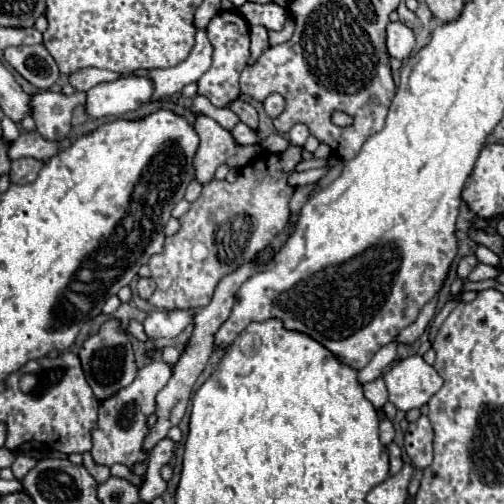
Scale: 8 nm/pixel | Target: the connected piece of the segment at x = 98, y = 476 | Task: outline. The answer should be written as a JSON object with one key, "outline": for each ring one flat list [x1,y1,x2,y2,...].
{"outline":[[91,452,83,454,83,466,89,470,89,474,91,474,99,484,111,476,111,474,109,474,109,468,97,464,97,462,93,460,93,456,91,456]]}

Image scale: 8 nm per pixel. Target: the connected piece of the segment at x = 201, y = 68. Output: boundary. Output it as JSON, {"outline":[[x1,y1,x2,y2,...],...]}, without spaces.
{"outline":[[201,28,195,34,195,46,193,46,191,54,179,66,163,68,163,70,151,70,151,72,139,70,139,74,145,74,145,76,153,78,155,92,153,92,151,100,171,96,175,92,181,92,183,86,187,86,191,82,197,82,209,70,211,56,213,56,213,46,207,38,207,30]]}

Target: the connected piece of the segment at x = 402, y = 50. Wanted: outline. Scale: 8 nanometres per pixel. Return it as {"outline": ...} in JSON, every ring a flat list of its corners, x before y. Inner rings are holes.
{"outline":[[389,22,389,26,387,26,387,52,389,52,389,56,405,60,405,58,409,58,413,46,415,46,413,32,401,22]]}

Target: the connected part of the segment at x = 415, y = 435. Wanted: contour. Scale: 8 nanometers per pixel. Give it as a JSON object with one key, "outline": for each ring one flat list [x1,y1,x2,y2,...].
{"outline":[[427,416,409,424,405,432,405,450,417,470,425,470,433,462,433,430]]}

